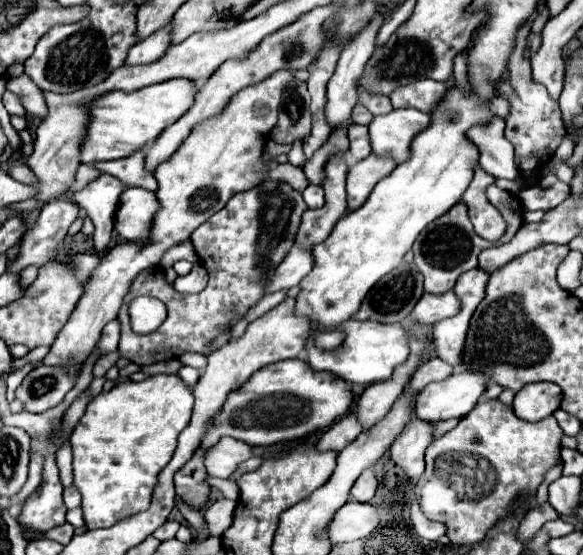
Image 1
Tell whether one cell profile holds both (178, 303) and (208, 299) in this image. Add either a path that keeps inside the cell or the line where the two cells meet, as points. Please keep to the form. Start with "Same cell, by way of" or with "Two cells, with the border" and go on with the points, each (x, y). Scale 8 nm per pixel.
Same cell, by way of (178, 304), (196, 313), (211, 310)

